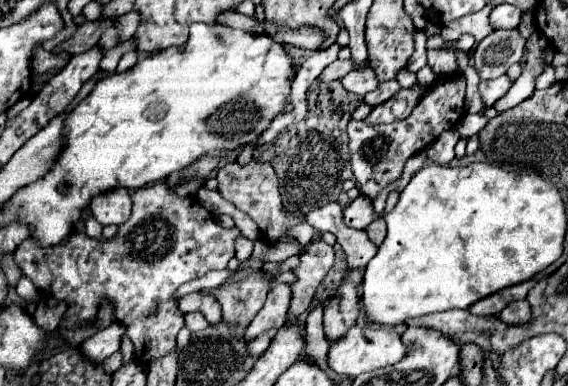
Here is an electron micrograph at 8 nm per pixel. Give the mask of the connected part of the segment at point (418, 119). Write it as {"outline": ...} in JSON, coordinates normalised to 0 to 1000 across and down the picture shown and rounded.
{"outline":[[[813,192],[778,197],[771,202],[757,233],[739,254],[725,295],[704,316],[648,326],[644,316],[616,311],[613,352],[616,352],[616,425],[627,461],[627,477],[641,508],[662,518],[665,503],[690,472],[708,456],[708,435],[715,415],[746,389],[764,358],[771,358],[782,337],[792,337],[803,311],[810,311],[817,290],[817,238],[820,238],[820,202]]]}

